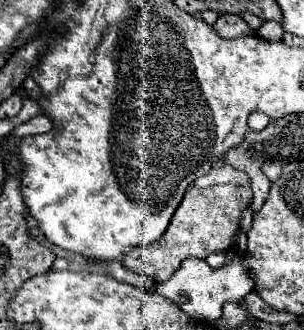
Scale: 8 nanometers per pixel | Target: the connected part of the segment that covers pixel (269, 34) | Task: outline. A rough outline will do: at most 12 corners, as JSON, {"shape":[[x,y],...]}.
{"shape":[[265,21],[257,31],[269,41],[281,40],[283,27],[277,21]]}

